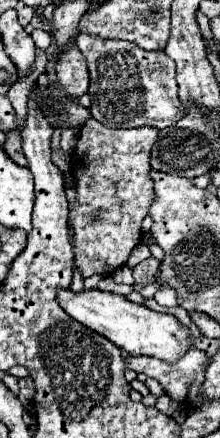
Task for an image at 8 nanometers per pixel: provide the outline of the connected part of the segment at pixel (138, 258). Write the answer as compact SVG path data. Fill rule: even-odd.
M140 243L137 248L135 248L126 265L130 268L133 269L136 265L138 265L141 261L143 261L144 259L151 257L151 252L150 249L147 245L145 245L144 243Z

